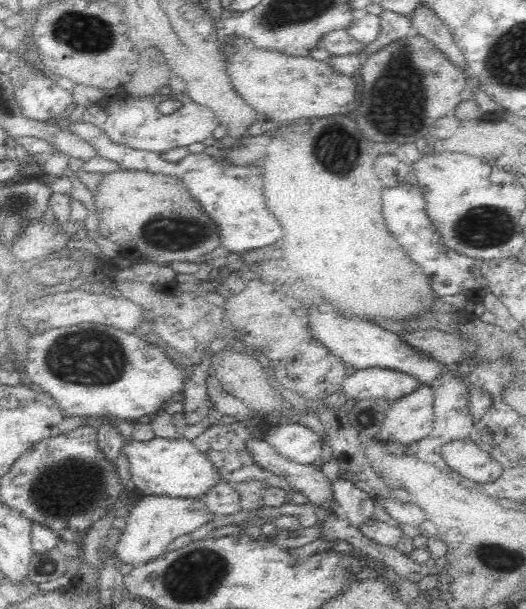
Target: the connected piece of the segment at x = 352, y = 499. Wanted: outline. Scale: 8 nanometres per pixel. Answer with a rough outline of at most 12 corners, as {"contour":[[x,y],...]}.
{"contour":[[331,482],[338,510],[359,528],[374,514],[374,498],[354,482]]}

